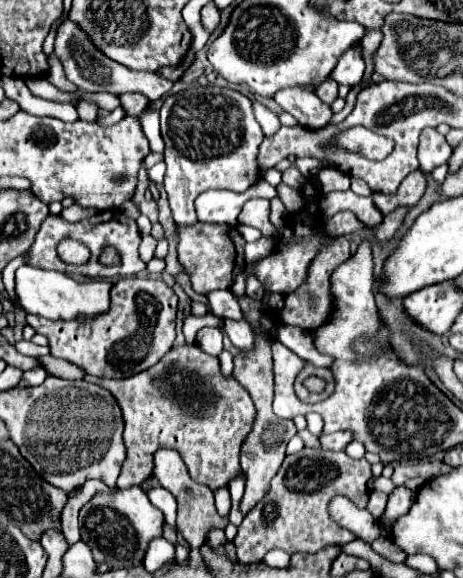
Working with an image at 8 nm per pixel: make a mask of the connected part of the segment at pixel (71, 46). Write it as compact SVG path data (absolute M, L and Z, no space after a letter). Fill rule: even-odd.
M74 21L62 23L62 27L58 29L56 43L54 43L54 55L62 61L66 77L72 83L76 83L80 89L86 89L86 91L106 91L112 95L144 93L150 101L156 101L162 95L170 93L170 89L174 85L172 81L162 79L162 75L158 75L158 73L132 71L120 63L114 63L110 57L102 55L102 51L98 51L98 47L94 47L94 41L90 41L86 31L82 31L82 27L78 27Z

